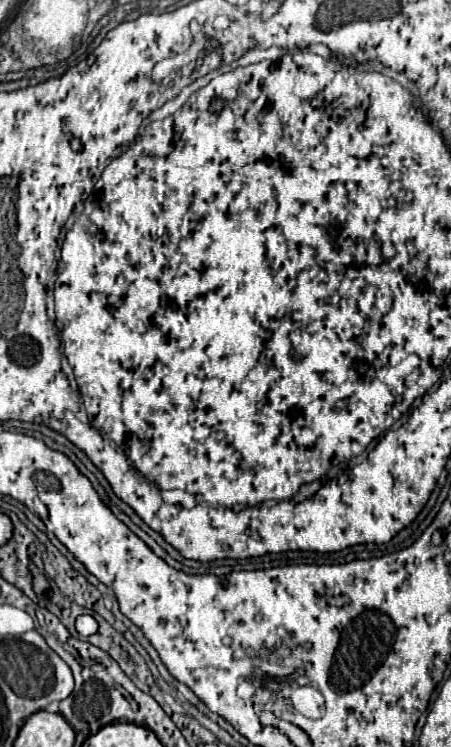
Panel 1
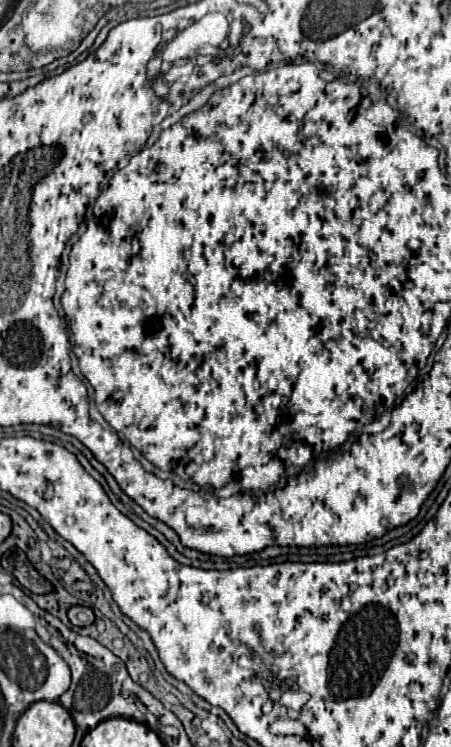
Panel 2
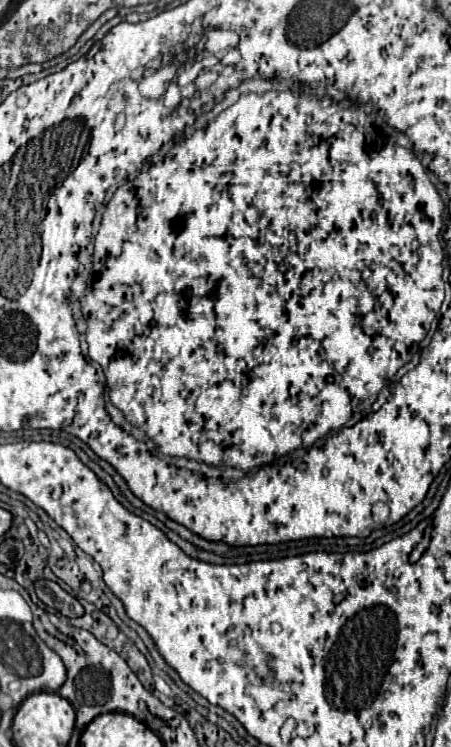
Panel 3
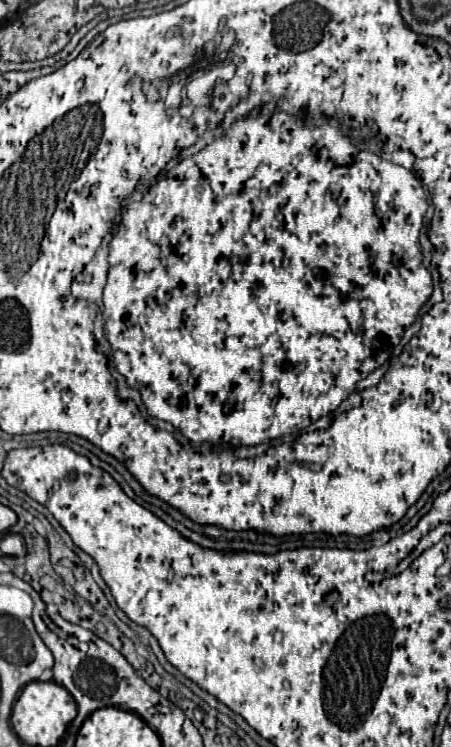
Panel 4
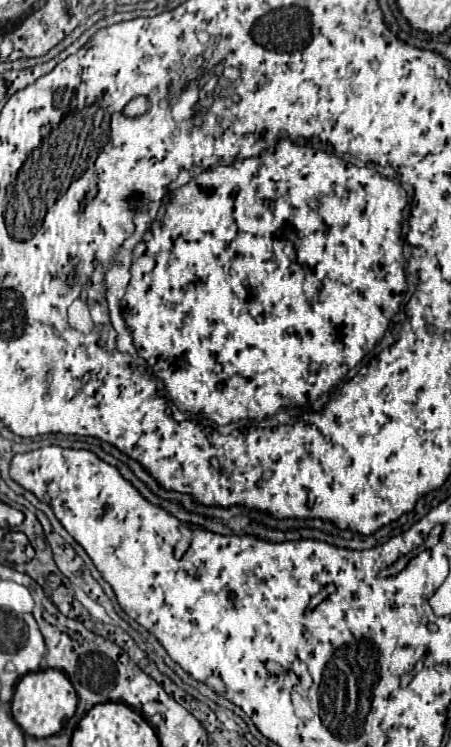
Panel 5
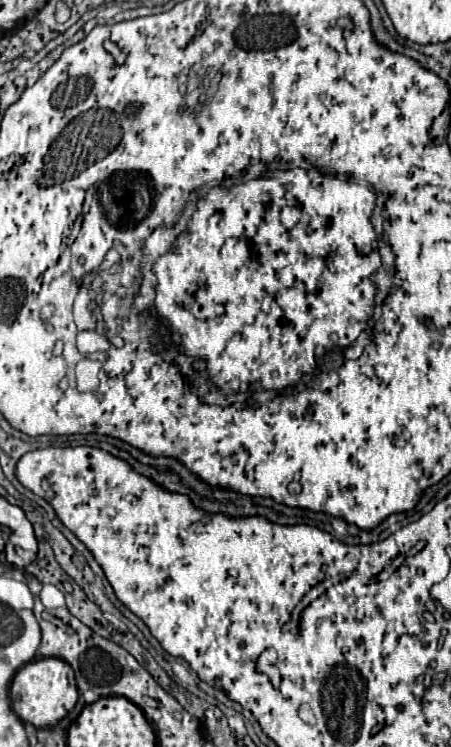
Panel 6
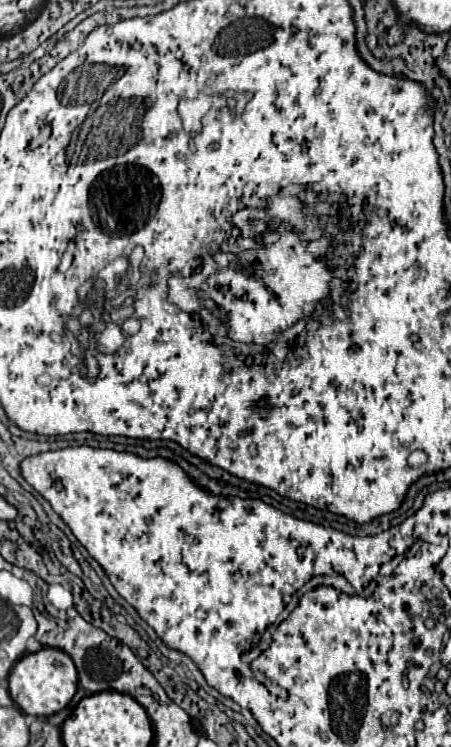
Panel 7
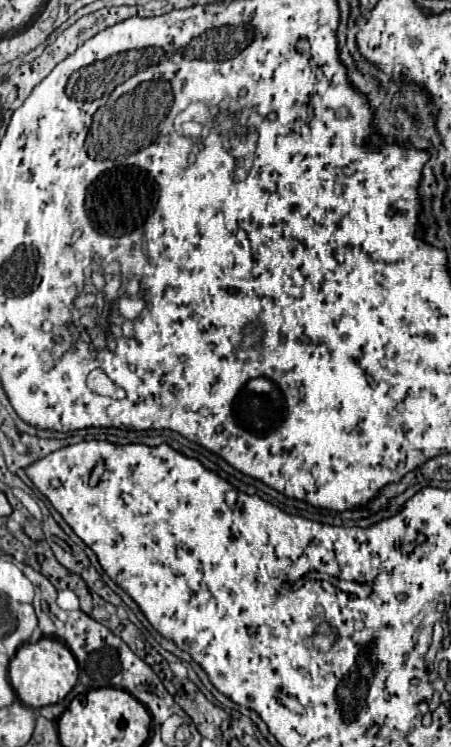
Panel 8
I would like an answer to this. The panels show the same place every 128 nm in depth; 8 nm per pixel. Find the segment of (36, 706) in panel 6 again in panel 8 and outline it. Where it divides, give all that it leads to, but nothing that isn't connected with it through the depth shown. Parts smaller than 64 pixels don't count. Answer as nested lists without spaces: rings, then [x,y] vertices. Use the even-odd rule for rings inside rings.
[[[40,638],[38,642],[22,644],[16,656],[10,660],[10,682],[16,690],[16,696],[32,708],[42,708],[64,700],[78,680],[78,664],[74,654],[56,638]]]

